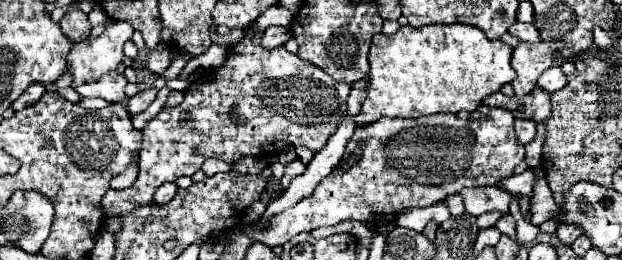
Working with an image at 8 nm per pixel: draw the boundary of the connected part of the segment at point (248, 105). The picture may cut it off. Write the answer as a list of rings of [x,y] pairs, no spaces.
[[[263,31],[253,34],[251,40],[245,36],[239,44],[231,46],[227,62],[221,68],[197,76],[183,92],[185,100],[179,106],[163,108],[153,120],[147,122],[143,128],[143,148],[139,152],[139,176],[129,188],[107,190],[105,198],[101,200],[107,214],[123,216],[129,214],[129,210],[137,210],[137,206],[147,206],[153,192],[161,184],[175,182],[181,176],[193,176],[207,158],[233,164],[243,156],[267,158],[269,154],[281,152],[287,146],[303,144],[311,152],[319,152],[327,144],[347,114],[347,96],[351,86],[333,82],[333,78],[329,78],[329,74],[325,74],[321,68],[301,60],[297,54],[287,52],[283,46],[265,50],[260,44],[262,34]]]

